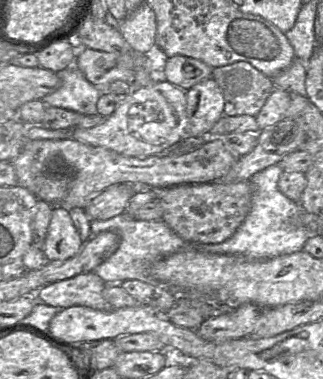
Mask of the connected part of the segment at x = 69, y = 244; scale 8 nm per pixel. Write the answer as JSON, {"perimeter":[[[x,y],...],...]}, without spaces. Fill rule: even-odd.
{"perimeter":[[[55,205],[43,247],[48,261],[65,261],[72,258],[84,244],[73,225],[69,210]]]}

